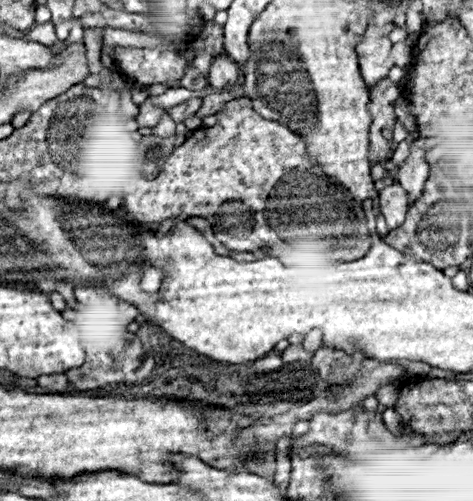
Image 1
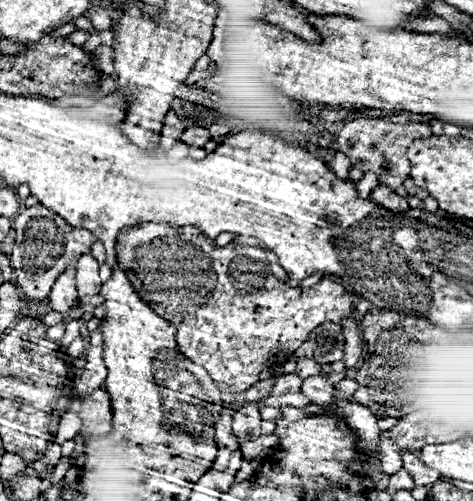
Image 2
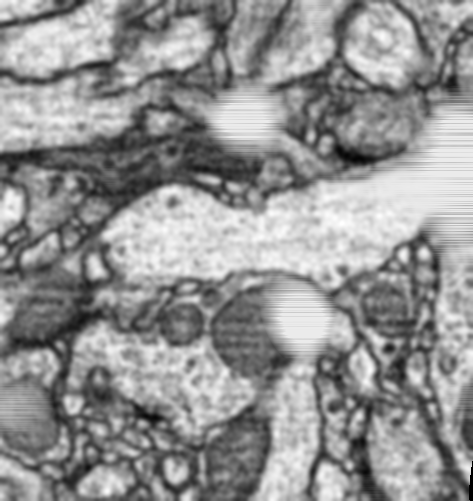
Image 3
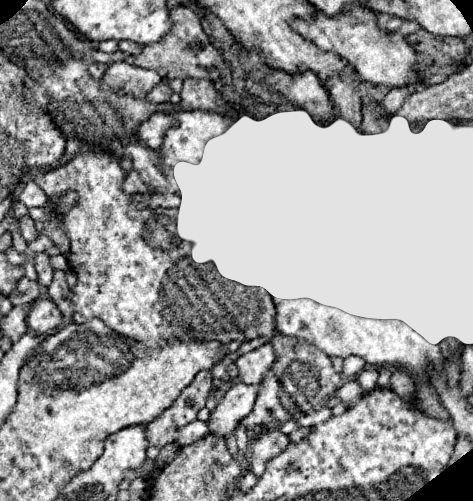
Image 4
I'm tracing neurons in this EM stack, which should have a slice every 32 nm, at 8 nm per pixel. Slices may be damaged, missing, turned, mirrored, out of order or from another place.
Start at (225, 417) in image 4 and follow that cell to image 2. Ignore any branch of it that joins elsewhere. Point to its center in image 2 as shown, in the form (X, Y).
(63, 298)

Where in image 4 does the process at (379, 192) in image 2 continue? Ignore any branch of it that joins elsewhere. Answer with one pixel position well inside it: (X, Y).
(127, 80)

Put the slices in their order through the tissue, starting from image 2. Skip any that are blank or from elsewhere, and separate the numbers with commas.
2, 1, 3, 4

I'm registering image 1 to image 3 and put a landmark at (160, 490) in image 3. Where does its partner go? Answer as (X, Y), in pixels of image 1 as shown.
(207, 55)

